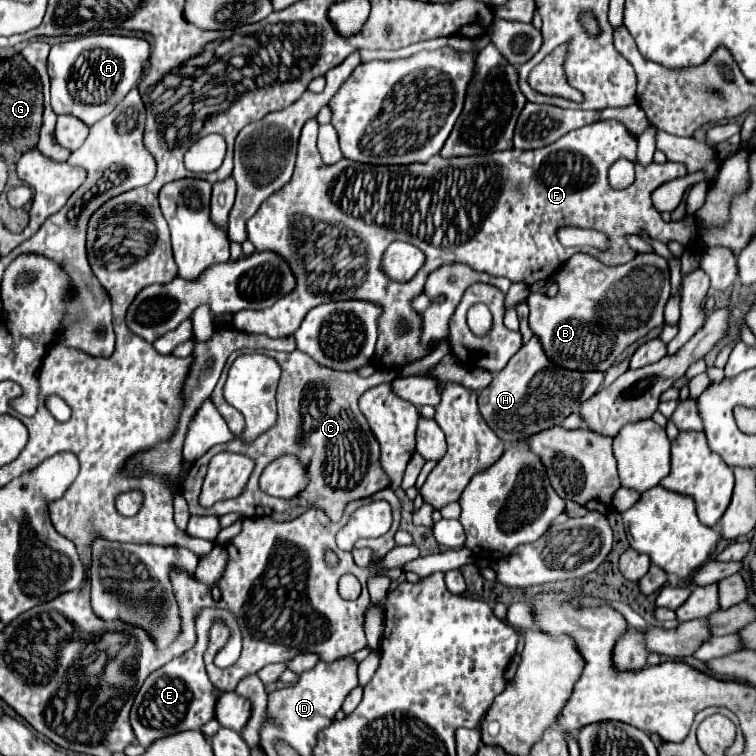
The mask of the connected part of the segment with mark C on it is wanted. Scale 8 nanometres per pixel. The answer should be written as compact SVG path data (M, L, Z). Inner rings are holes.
M298 349L292 353L268 351L266 355L276 359L282 367L282 377L280 377L278 393L276 393L276 397L280 397L278 421L276 421L274 429L270 429L270 431L258 435L254 441L246 443L242 439L242 433L246 427L244 415L238 409L234 409L230 403L226 403L224 395L222 395L222 389L226 383L226 371L228 371L228 369L224 369L224 375L220 377L216 389L212 391L212 397L214 397L214 403L218 405L218 411L226 419L234 439L228 443L222 443L222 445L214 445L204 457L200 457L190 467L190 473L182 485L182 495L190 505L190 515L220 517L220 515L236 511L242 517L256 519L256 517L270 517L274 513L282 513L282 511L296 509L296 507L318 507L318 509L324 509L332 521L340 521L348 501L370 497L376 491L390 485L388 475L382 473L382 467L380 467L380 443L374 437L366 417L362 415L362 411L358 407L358 399L366 389L370 389L378 383L384 383L384 381L392 381L394 377L398 377L398 373L394 369L390 369L390 371L384 369L384 371L376 371L368 379L362 379L358 373L344 373L344 371L334 371L334 369L322 367L306 353L300 353ZM221 451L244 453L244 455L252 457L256 461L254 479L250 479L246 493L242 493L242 497L238 497L238 501L220 501L208 509L208 507L198 505L198 495L202 491L202 481L204 481L204 467L208 465L208 461L212 457ZM282 455L296 455L298 461L302 463L302 467L308 471L306 489L290 499L272 497L272 495L264 493L258 485L258 479L260 479L262 471L268 467L268 463L272 463L274 459L278 459Z

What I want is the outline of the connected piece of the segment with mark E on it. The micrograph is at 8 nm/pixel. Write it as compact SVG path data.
M204 609L200 617L196 617L196 645L180 659L174 659L166 663L164 667L156 669L154 673L150 673L134 699L134 705L130 711L130 725L134 729L136 741L142 747L152 745L156 739L166 737L166 735L174 735L180 731L188 731L188 729L200 729L202 725L214 719L216 687L210 683L204 671L203 656L208 647L209 630L216 621L222 621L230 629L230 641L216 653L214 663L218 667L230 667L234 665L234 661L238 661L240 651L242 651L242 639L240 639L240 629L232 613L224 609Z

